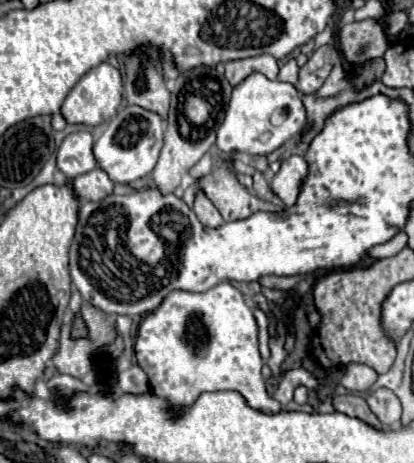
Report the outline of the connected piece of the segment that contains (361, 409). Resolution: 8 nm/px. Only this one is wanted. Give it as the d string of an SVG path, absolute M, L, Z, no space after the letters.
M352 393L338 395L334 399L334 407L340 413L348 413L348 417L360 417L360 421L368 421L368 425L372 425L374 429L382 429L382 423L376 419L376 415L370 411L368 403L360 395L352 395Z

